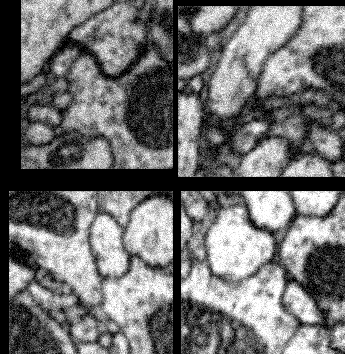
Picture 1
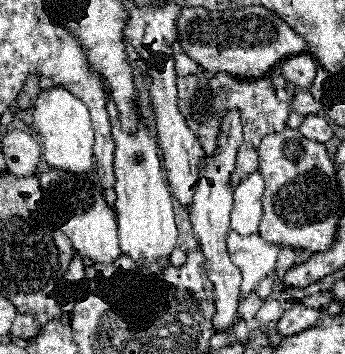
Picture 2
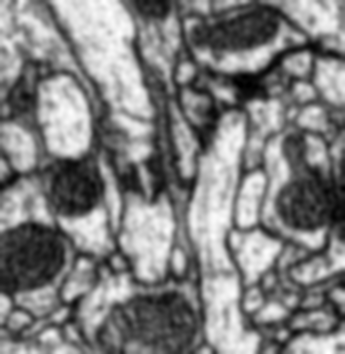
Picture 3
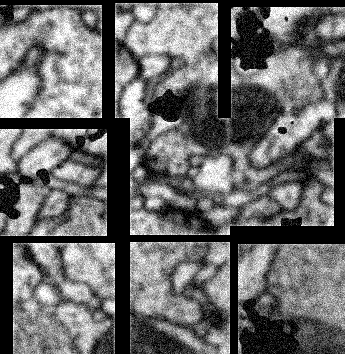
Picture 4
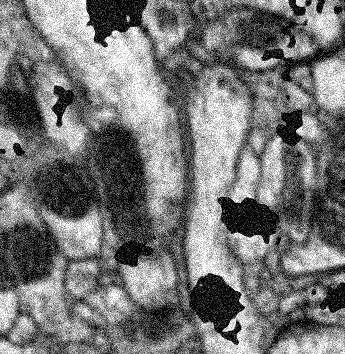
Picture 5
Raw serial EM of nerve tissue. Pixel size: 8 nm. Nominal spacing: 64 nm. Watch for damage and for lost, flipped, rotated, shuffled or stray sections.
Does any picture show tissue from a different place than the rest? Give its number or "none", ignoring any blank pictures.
4

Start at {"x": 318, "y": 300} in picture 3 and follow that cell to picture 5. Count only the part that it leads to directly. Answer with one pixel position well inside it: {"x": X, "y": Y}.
{"x": 291, "y": 302}

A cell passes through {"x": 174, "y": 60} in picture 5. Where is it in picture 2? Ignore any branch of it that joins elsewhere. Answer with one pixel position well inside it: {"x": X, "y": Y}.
{"x": 186, "y": 66}

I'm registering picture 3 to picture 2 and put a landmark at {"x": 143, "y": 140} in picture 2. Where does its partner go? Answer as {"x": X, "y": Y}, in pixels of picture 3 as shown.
{"x": 145, "y": 138}

